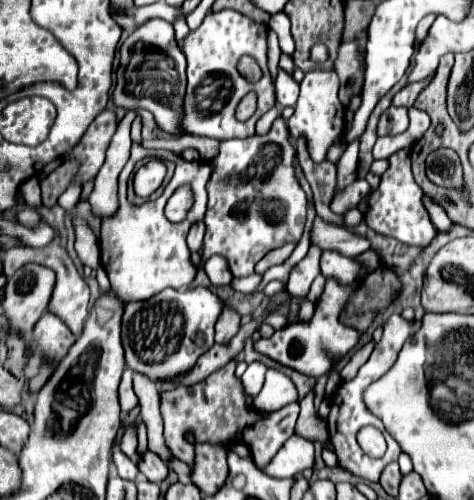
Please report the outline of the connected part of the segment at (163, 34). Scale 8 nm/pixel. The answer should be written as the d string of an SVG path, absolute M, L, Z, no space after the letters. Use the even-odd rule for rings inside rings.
M163 19L147 21L145 25L137 27L121 45L121 67L117 69L113 105L123 109L147 109L155 115L155 121L163 131L171 135L183 135L181 115L185 115L185 67L187 63L175 43L173 25Z

